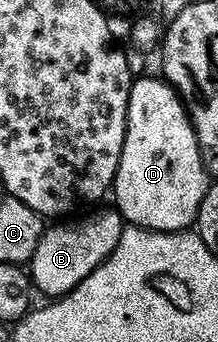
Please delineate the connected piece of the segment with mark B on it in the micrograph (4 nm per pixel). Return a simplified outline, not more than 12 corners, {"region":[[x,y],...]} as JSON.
{"region":[[118,210],[43,230],[28,263],[33,286],[57,299],[115,249]]}

